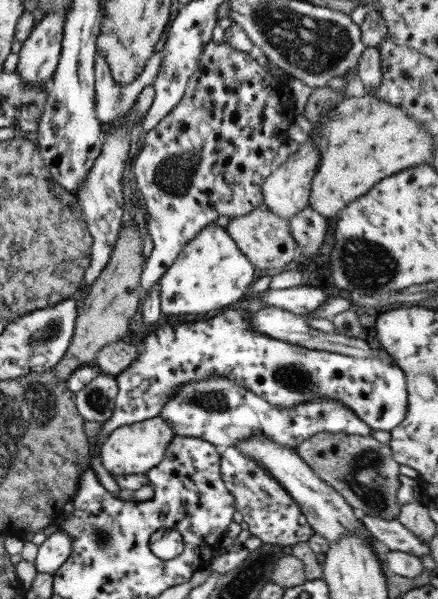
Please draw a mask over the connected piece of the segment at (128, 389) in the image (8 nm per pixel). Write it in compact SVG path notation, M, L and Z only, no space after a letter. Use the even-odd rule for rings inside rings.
M227 309L200 321L184 321L178 324L161 324L145 332L142 338L142 351L136 354L133 362L115 375L117 394L110 417L101 425L101 430L91 438L90 445L101 446L112 430L134 422L146 421L159 414L162 406L174 395L176 388L186 382L205 378L229 378L245 390L258 394L273 406L294 406L315 398L334 398L349 407L359 420L372 430L393 430L406 413L406 386L402 370L379 351L368 357L348 357L336 352L311 350L276 338L269 338L250 327L250 314L241 309Z

